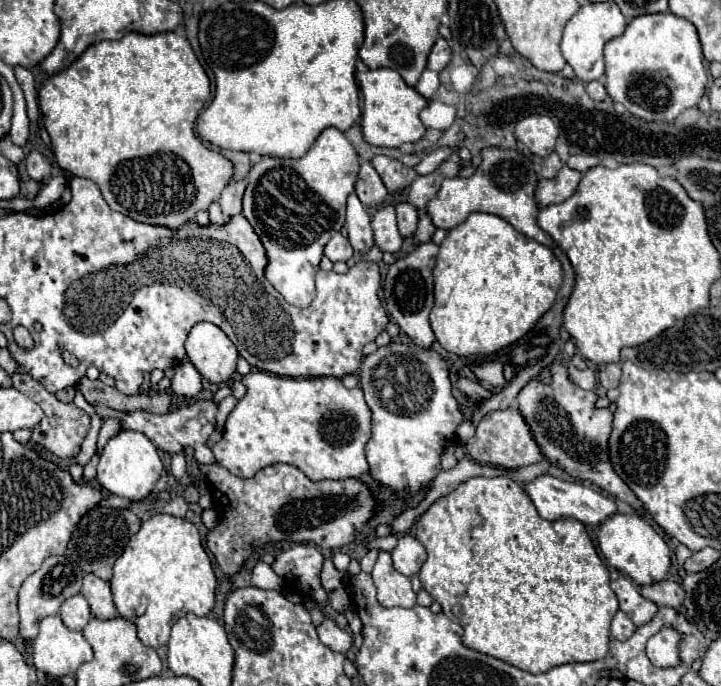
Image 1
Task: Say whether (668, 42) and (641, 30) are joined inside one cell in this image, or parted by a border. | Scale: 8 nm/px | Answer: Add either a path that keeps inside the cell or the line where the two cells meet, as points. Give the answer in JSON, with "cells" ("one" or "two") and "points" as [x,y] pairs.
{"cells":"one","points":[[649,38]]}

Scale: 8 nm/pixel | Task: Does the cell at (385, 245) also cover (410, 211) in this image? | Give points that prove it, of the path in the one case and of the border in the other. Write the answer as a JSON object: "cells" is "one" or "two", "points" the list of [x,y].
{"cells":"two","points":[[394,203],[395,210],[397,213],[398,229],[400,230],[402,237],[405,239]]}

